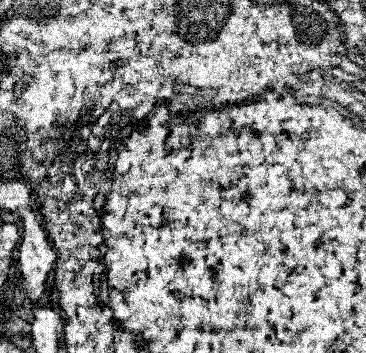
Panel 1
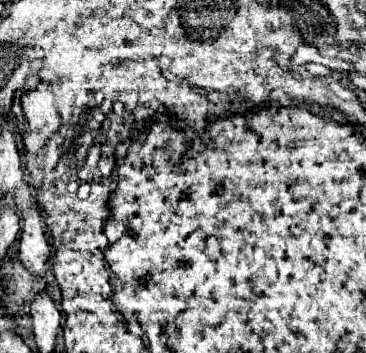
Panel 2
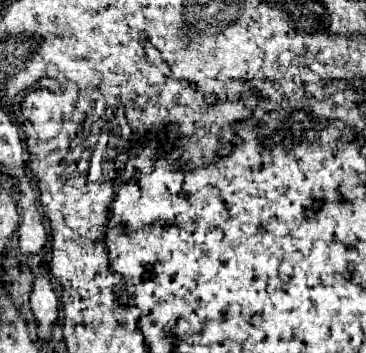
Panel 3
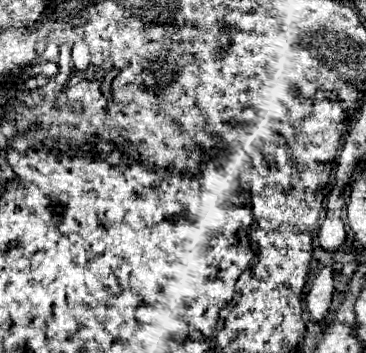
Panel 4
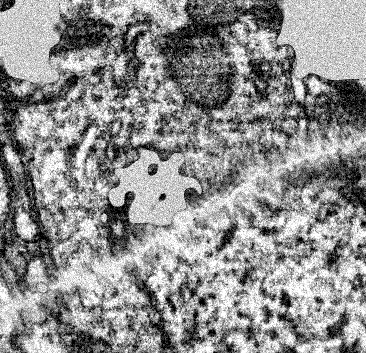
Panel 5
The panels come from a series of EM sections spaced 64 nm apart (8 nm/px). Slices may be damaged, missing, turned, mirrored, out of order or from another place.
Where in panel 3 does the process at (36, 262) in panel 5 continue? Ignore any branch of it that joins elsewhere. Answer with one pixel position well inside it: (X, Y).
(43, 301)

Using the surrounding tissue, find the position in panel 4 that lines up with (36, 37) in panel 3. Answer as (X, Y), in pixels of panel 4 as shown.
(327, 43)

